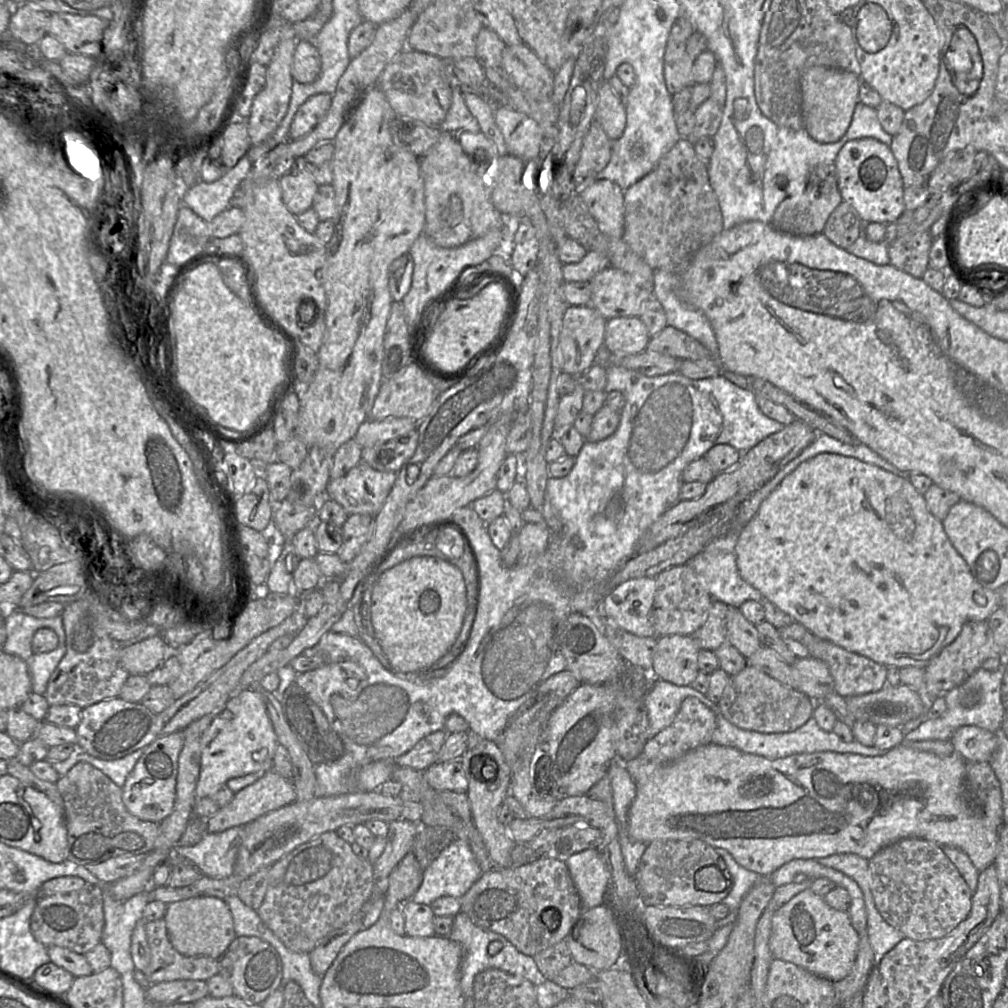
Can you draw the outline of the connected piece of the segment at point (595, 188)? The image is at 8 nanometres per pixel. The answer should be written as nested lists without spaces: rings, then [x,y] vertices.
[[[600,179],[579,195],[594,218],[598,230],[612,238],[624,233],[624,190],[615,182]]]

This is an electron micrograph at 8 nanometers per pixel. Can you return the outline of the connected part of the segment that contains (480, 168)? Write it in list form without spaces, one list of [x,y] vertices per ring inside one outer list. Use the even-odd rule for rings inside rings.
[[[441,133],[438,141],[419,159],[424,182],[425,234],[437,245],[457,247],[490,230],[508,230],[509,220],[491,201],[491,181],[498,153],[483,133]]]

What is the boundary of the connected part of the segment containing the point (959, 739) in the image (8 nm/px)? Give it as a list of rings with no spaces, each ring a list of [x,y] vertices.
[[[974,725],[958,728],[950,741],[967,762],[989,762],[997,747],[994,732]]]

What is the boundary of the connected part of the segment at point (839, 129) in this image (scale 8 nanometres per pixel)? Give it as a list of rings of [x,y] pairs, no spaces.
[[[814,66],[801,76],[802,118],[804,129],[818,143],[838,142],[848,130],[856,104],[859,102],[860,77],[834,68]]]

